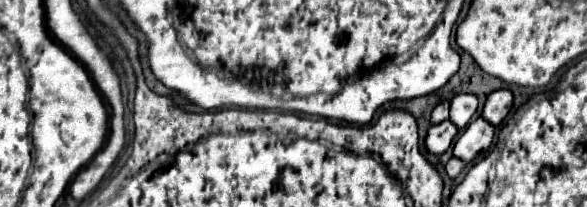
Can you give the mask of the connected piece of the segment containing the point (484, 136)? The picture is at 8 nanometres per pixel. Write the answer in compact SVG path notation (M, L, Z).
M478 117L458 137L454 145L454 157L462 159L464 163L472 163L482 151L490 147L492 139L494 139L494 127L486 123L482 117Z

